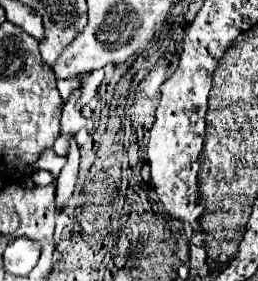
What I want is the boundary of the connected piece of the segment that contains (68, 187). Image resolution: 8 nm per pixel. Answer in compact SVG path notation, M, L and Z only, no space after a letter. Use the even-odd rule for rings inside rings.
M71 139L71 145L69 145L69 153L67 153L67 163L65 167L61 169L59 177L57 177L57 207L63 209L67 199L71 197L73 193L73 187L75 187L75 181L77 181L77 169L79 169L79 147L75 143L75 139Z

